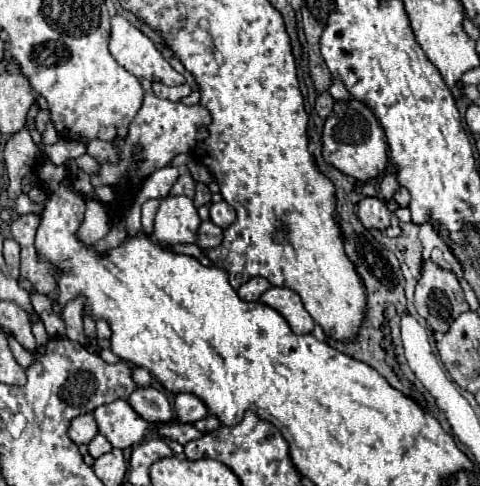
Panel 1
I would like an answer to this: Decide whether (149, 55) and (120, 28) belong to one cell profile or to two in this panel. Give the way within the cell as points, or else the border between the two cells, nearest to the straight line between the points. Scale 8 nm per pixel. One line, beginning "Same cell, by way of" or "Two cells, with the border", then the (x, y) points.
Same cell, by way of (150, 52), (129, 37)

